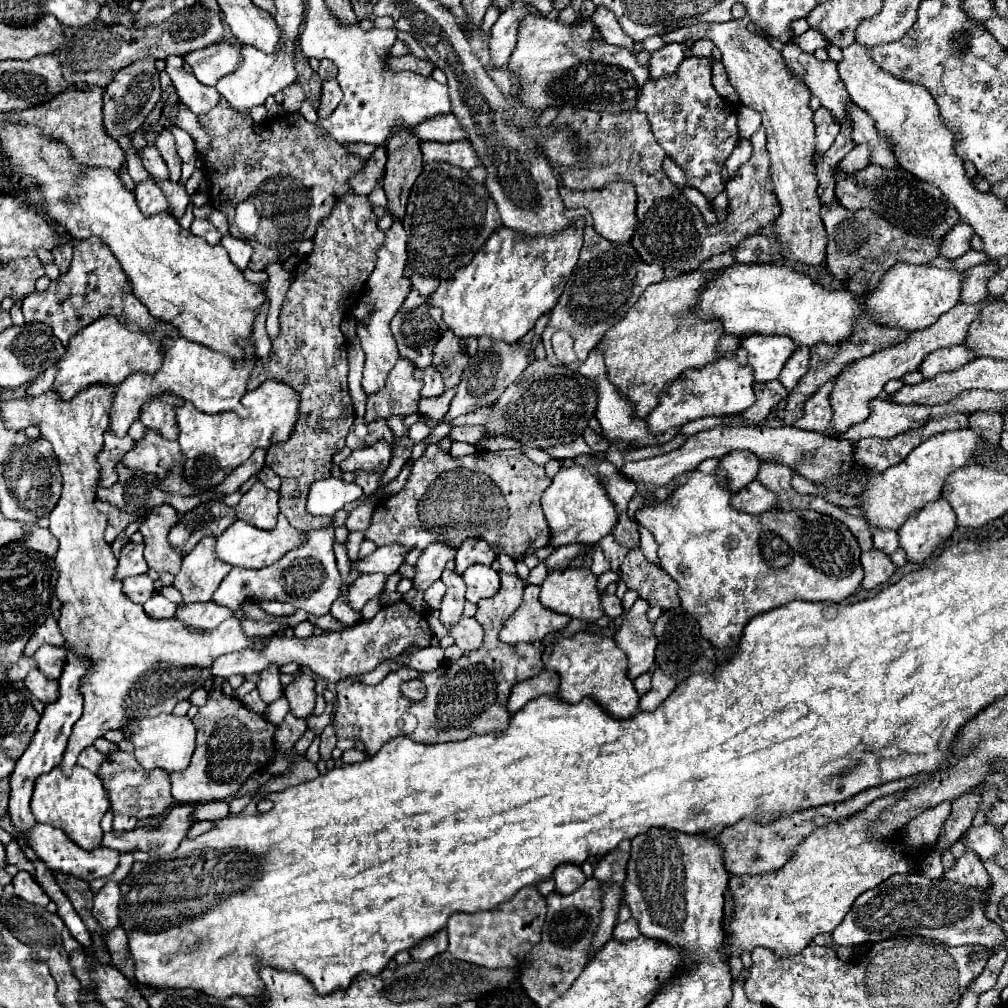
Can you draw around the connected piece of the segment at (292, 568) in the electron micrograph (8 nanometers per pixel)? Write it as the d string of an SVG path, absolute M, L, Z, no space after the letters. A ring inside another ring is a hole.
M332 524L326 528L306 532L306 540L300 548L286 552L278 562L274 562L268 568L260 570L232 568L230 574L222 580L220 588L214 592L212 600L232 610L238 610L238 606L244 604L246 600L256 600L256 602L278 600L278 602L290 602L294 608L302 608L314 616L328 614L340 590L340 574L336 568L334 548L332 548L334 528L336 526Z

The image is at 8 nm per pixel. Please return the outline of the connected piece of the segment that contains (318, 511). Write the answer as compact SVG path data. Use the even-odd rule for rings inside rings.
M324 478L310 486L308 492L308 512L314 516L334 516L346 504L362 498L362 488L342 478Z

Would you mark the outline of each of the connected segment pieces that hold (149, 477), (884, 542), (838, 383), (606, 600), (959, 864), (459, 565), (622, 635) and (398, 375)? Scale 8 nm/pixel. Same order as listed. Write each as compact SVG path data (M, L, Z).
M118 464L118 466L116 466L116 472L118 472L118 482L116 482L114 486L110 486L110 488L102 488L102 490L98 492L98 498L104 500L104 502L108 502L108 504L112 504L112 506L116 506L116 508L120 508L120 510L124 510L124 512L144 514L144 512L148 512L148 510L152 510L152 508L156 508L156 506L170 504L170 506L176 508L180 514L184 514L184 512L196 508L200 502L214 498L214 496L208 492L204 492L198 496L178 496L178 494L172 494L172 492L168 492L168 490L158 488L158 478L156 478L154 474L146 474L146 472L142 472L142 470L132 470L132 468L124 466L124 464Z
M874 528L872 530L874 536L874 546L886 554L892 554L898 548L898 534L896 530L882 530L882 528Z
M990 296L984 298L978 304L964 304L958 302L948 314L942 314L940 320L936 324L932 324L930 328L924 330L916 330L908 336L908 340L904 340L902 344L896 344L892 348L874 352L868 358L860 358L856 362L852 362L848 368L844 368L844 372L834 380L834 390L830 394L830 404L832 404L832 426L836 432L846 432L852 424L856 422L864 422L868 412L870 412L870 402L874 398L878 398L878 394L882 392L884 384L888 380L894 378L902 378L906 372L914 372L920 368L920 364L924 362L924 358L940 348L946 346L956 346L962 344L966 340L968 328L970 324L980 316L982 308L986 308L990 304Z
M602 594L602 608L604 608L604 614L608 614L610 618L618 618L622 614L622 602L616 598L616 596L608 596L608 594Z
M966 850L950 870L944 870L944 878L962 880L962 884L988 884L990 880L980 858L972 850Z
M466 538L456 556L456 572L462 574L464 568L468 568L470 564L488 564L490 566L494 560L496 560L496 552L486 540Z
M638 598L632 606L632 610L624 616L624 622L620 630L616 632L614 640L616 644L626 652L628 656L628 678L634 680L640 674L648 672L654 666L656 658L656 646L658 640L654 636L654 626L646 618L650 604L642 598Z
M400 358L388 374L384 388L368 394L364 420L372 422L376 418L388 418L392 414L412 414L418 410L422 380L414 378L414 364Z

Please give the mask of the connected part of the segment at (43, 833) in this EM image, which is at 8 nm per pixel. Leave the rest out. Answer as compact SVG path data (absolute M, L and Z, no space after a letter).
M38 824L38 828L32 828L32 832L28 832L28 844L32 844L32 848L36 848L38 856L48 864L48 868L62 872L62 874L70 874L70 876L78 876L84 882L90 882L94 878L106 878L110 876L118 862L120 862L120 852L112 850L112 848L94 848L94 850L84 850L80 846L76 846L60 828L54 828L50 824Z

